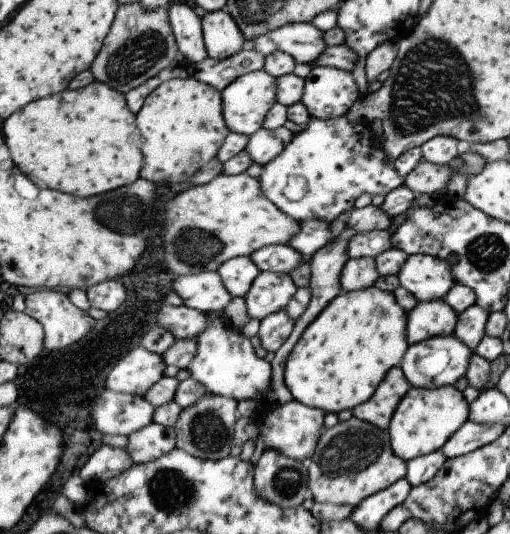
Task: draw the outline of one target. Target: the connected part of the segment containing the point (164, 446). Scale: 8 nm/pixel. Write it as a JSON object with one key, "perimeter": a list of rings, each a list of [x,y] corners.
{"perimeter":[[[150,423],[148,426],[127,436],[125,452],[132,464],[147,463],[157,460],[175,447],[175,434],[172,428]]]}

